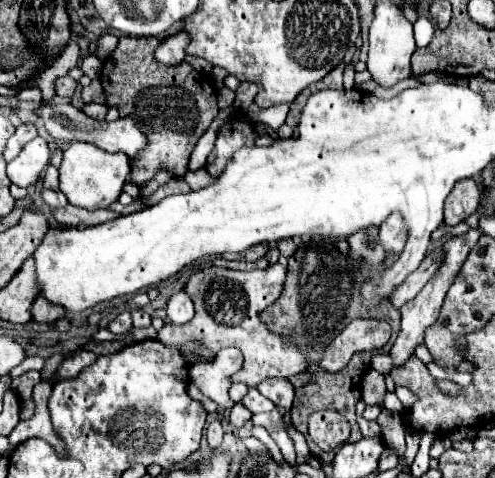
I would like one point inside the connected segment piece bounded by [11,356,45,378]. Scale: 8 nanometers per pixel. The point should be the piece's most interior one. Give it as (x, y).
(35, 363)

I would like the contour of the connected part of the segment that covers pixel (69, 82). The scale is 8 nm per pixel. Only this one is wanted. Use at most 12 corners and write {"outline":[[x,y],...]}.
{"outline":[[73,78],[57,80],[55,88],[59,96],[71,96],[77,88]]}

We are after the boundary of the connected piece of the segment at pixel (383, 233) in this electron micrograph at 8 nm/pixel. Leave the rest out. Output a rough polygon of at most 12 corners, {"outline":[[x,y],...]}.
{"outline":[[401,214],[381,224],[379,238],[389,254],[403,252],[407,230]]}

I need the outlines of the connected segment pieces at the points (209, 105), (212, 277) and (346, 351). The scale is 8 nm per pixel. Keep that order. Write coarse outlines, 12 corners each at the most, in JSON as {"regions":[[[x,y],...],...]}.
{"regions":[[[153,36],[119,38],[99,76],[107,106],[147,146],[139,188],[183,178],[219,112],[215,88],[185,62],[165,66]],[[281,264],[195,272],[195,318],[157,340],[239,348],[231,380],[257,388],[307,368],[303,352],[259,314],[281,296]],[[353,320],[325,348],[321,366],[339,372],[355,352],[383,348],[385,320]]]}

